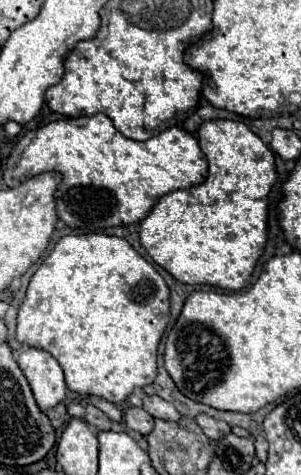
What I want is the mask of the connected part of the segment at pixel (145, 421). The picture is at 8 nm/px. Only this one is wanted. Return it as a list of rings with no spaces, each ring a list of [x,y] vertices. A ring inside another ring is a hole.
[[[130,407],[126,411],[126,415],[124,415],[124,421],[126,421],[126,425],[130,429],[134,429],[134,431],[138,431],[142,435],[150,433],[152,427],[154,427],[154,417],[148,415],[142,407]]]

